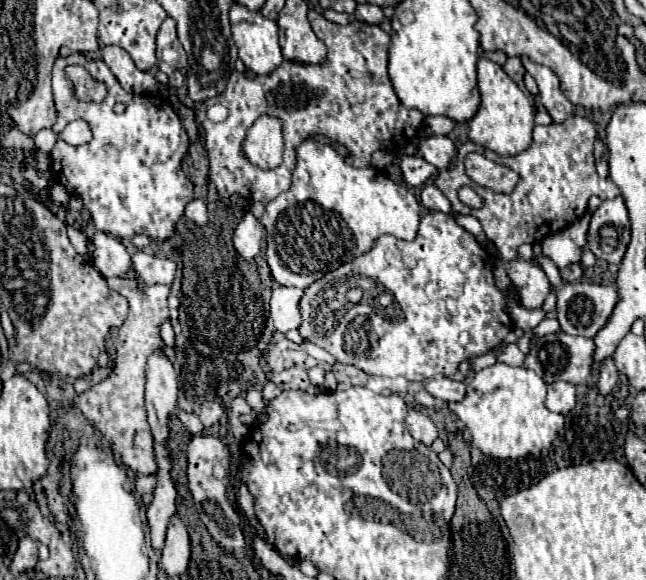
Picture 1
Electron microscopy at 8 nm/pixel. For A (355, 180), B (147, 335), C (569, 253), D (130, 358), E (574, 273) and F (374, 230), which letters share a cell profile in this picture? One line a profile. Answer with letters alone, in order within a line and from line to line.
A F
B D
C
E

